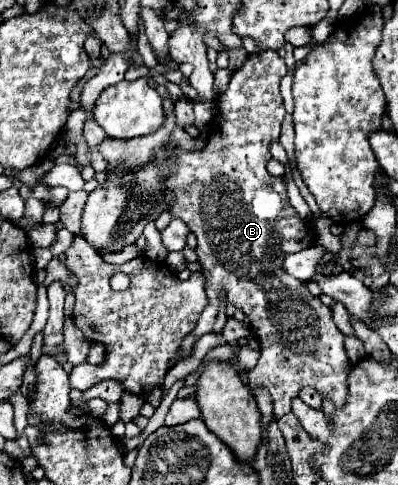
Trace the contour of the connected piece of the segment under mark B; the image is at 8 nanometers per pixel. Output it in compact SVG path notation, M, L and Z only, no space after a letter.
M268 50L262 54L250 54L248 60L242 64L242 68L232 74L228 90L216 102L216 112L210 124L208 142L204 150L200 152L178 150L176 156L172 158L172 174L166 178L166 186L174 194L174 204L170 208L172 216L180 218L190 228L190 232L194 232L198 238L196 254L198 254L198 262L206 272L206 294L210 300L210 304L200 314L194 332L190 332L186 340L182 340L182 352L178 360L188 358L198 338L212 332L214 318L218 314L218 294L220 290L226 290L228 302L232 302L248 316L252 334L260 340L260 358L256 368L248 372L248 386L252 390L268 388L274 402L276 418L290 412L292 398L296 398L296 394L306 386L318 390L324 400L332 400L336 410L340 410L348 398L348 374L350 374L350 360L346 356L342 342L344 334L332 322L332 310L324 306L316 296L312 296L306 290L304 282L290 278L282 270L282 258L288 252L300 252L316 242L310 222L302 220L296 214L296 210L290 206L284 180L270 176L266 170L266 164L272 158L268 144L272 140L278 140L280 124L286 114L278 90L280 80L286 72L288 68L278 52Z

